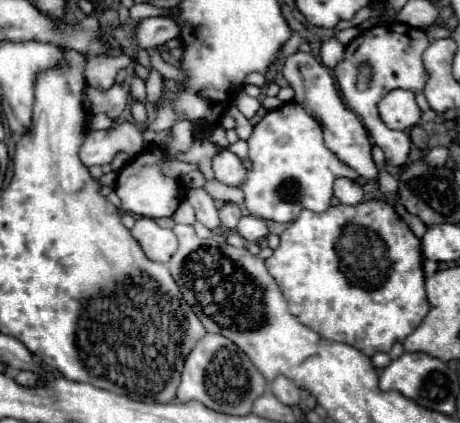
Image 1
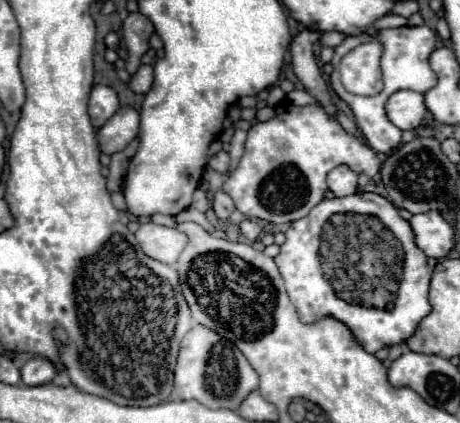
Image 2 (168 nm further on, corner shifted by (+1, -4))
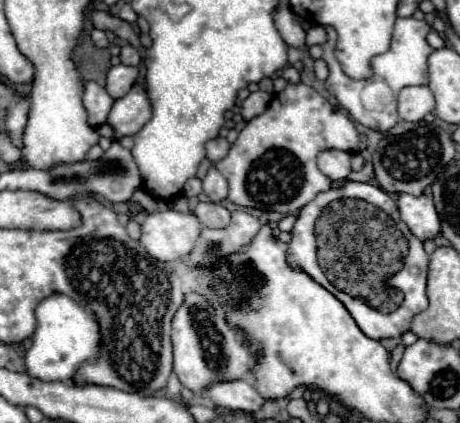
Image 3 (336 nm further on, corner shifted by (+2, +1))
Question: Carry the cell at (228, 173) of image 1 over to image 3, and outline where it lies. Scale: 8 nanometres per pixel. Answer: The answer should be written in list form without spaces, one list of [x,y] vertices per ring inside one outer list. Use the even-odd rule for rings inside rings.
[[[215,138],[215,140],[209,140],[207,142],[207,158],[215,164],[215,162],[219,162],[221,158],[225,158],[225,154],[229,152],[229,142],[225,140],[225,138]]]

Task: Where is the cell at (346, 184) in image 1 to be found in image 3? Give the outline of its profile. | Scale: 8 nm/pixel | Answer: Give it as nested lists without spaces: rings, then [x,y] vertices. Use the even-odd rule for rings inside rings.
[[[325,150],[317,158],[319,170],[329,178],[329,180],[347,180],[351,174],[351,154],[349,152],[339,152],[339,150]]]

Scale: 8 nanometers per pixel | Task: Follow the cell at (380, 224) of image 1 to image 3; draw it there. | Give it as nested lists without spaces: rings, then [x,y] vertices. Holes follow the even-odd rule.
[[[347,182],[341,188],[317,194],[297,216],[297,222],[291,230],[291,240],[287,244],[287,262],[293,268],[305,270],[305,274],[309,274],[317,284],[337,296],[337,300],[343,302],[357,326],[365,332],[365,336],[373,340],[405,334],[407,330],[411,330],[415,314],[425,310],[429,304],[425,294],[429,256],[423,250],[423,242],[417,240],[401,222],[395,200],[385,190],[373,184]],[[325,276],[337,290],[327,282]],[[365,302],[379,312],[369,310]]]

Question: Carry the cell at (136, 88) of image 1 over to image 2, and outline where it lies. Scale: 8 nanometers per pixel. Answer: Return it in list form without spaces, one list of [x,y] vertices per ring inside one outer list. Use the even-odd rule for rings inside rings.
[[[130,13],[126,17],[126,23],[122,25],[122,37],[128,49],[128,57],[126,57],[126,71],[132,75],[138,67],[140,67],[140,57],[148,51],[148,39],[154,33],[154,25],[150,23],[150,19],[146,19],[142,13]]]

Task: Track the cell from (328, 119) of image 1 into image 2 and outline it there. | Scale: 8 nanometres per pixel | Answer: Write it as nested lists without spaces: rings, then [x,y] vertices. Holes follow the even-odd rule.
[[[300,31],[296,37],[292,37],[290,53],[292,53],[292,69],[296,77],[304,83],[306,91],[310,91],[326,109],[326,113],[336,113],[336,107],[330,101],[324,77],[320,73],[320,67],[316,65],[316,57],[312,51],[314,41],[318,41],[316,31]]]

